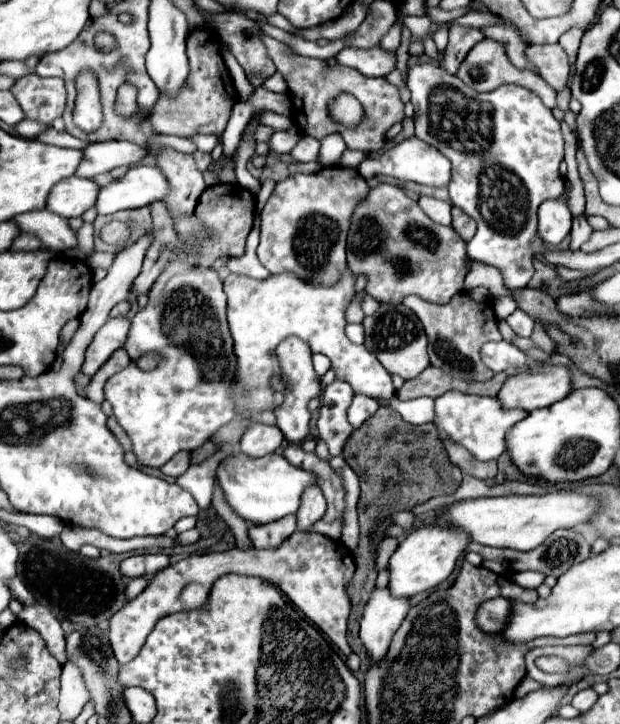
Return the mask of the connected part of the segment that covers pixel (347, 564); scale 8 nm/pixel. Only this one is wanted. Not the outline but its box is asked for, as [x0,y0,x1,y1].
[109,531,355,665]

